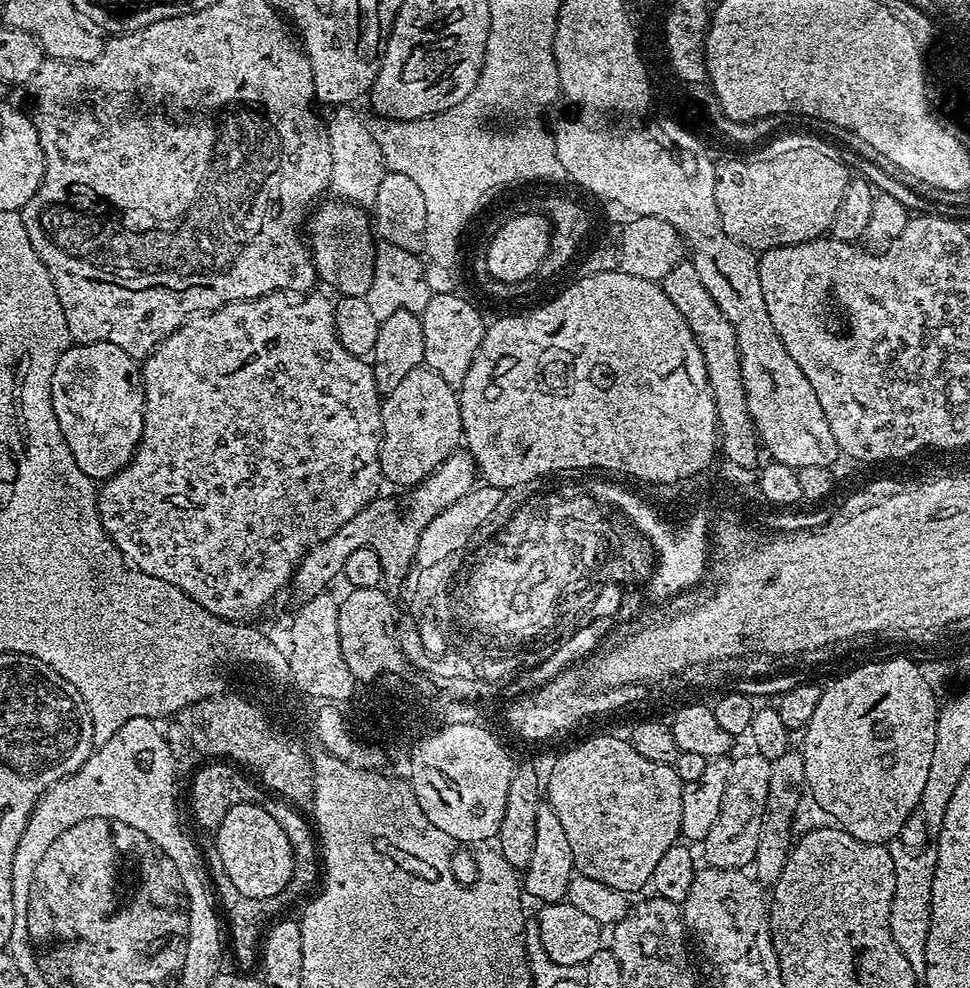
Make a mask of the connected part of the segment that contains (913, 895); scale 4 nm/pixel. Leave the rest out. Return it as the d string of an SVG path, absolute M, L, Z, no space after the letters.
M897 838L887 845L890 858L894 862L894 898L890 902L890 934L894 938L894 942L898 942L898 950L902 950L902 954L906 954L906 962L910 962L910 966L917 970L923 970L926 966L926 938L930 934L930 918L932 917L932 875L936 869L935 855L915 856L906 845L903 844L903 839Z

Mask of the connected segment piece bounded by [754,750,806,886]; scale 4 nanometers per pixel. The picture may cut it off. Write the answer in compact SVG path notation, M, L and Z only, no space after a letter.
M789 750L780 758L771 760L770 766L770 794L766 794L766 810L764 811L764 825L762 834L758 838L756 858L754 861L755 879L761 885L771 886L778 882L782 870L788 861L788 854L792 851L794 835L792 836L792 819L800 808L800 795L805 795L806 785L804 775L804 754L800 750Z

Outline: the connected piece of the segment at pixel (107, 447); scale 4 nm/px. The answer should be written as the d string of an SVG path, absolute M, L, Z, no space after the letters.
M106 342L73 347L71 356L72 364L57 368L52 380L54 414L74 462L92 481L103 482L122 471L140 445L144 429L142 368L122 346Z

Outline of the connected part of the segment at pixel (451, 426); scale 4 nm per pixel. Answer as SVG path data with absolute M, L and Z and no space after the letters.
M433 368L410 370L392 393L383 397L380 417L384 427L380 442L380 470L385 481L415 486L425 480L464 439L457 389Z

